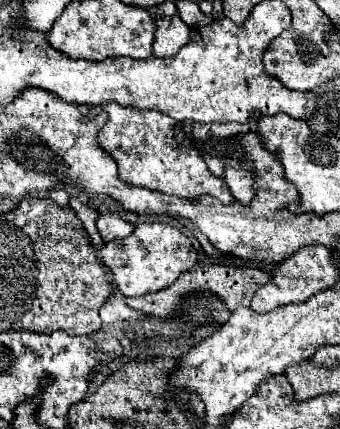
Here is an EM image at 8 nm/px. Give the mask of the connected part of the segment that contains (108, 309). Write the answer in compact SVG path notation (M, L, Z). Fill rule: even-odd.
M116 288L116 294L112 294L110 298L114 300L110 300L108 304L100 308L100 318L104 326L114 324L114 322L126 322L126 320L146 320L144 312L134 310L124 302L124 296L118 292L118 288Z

